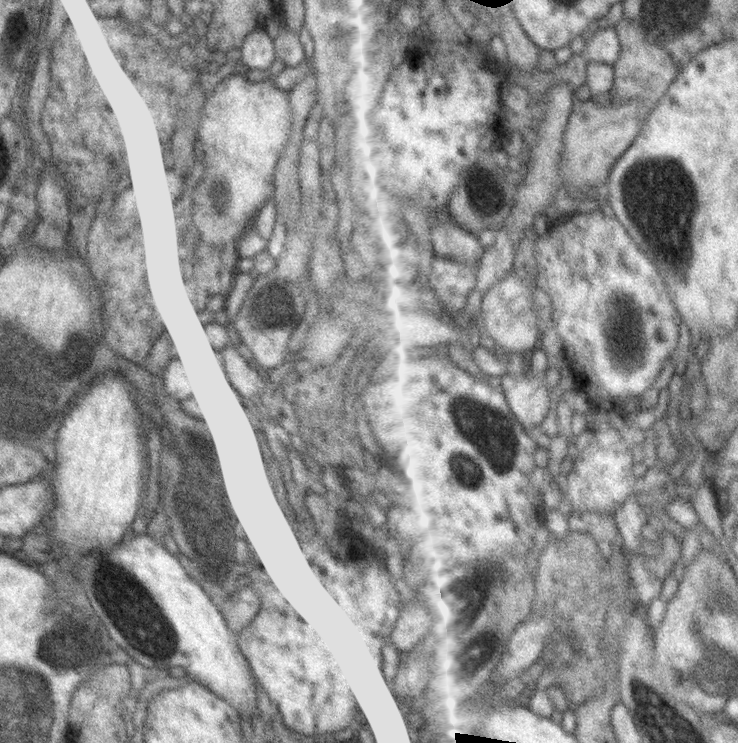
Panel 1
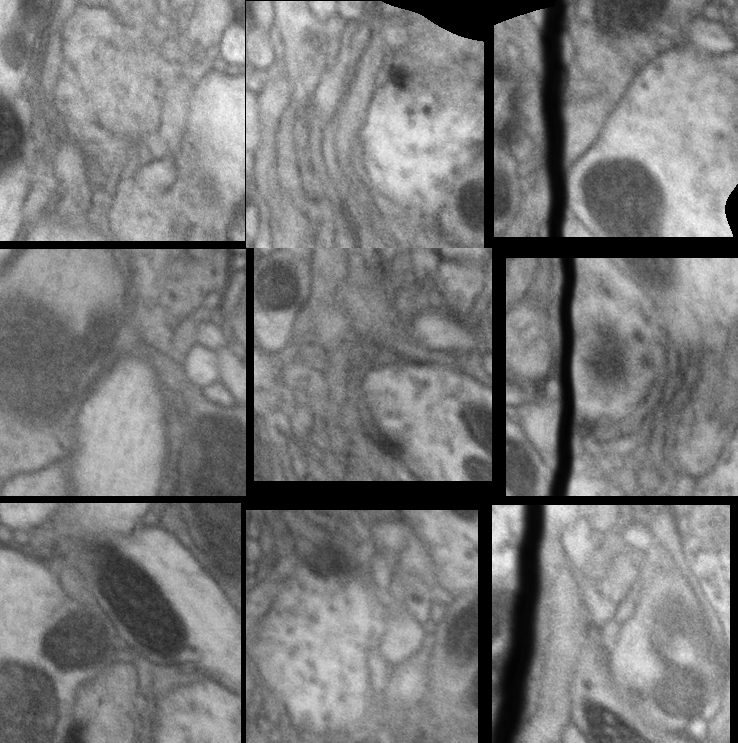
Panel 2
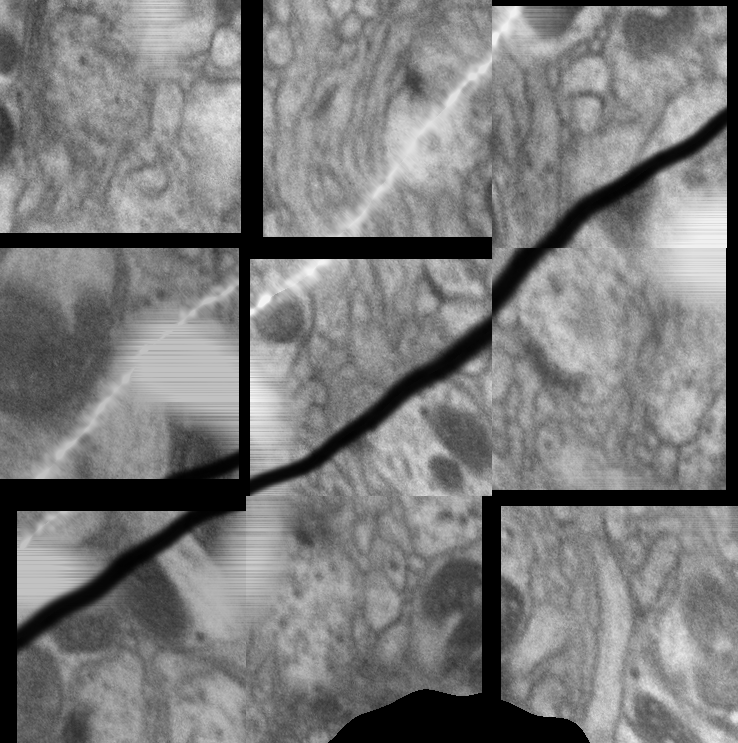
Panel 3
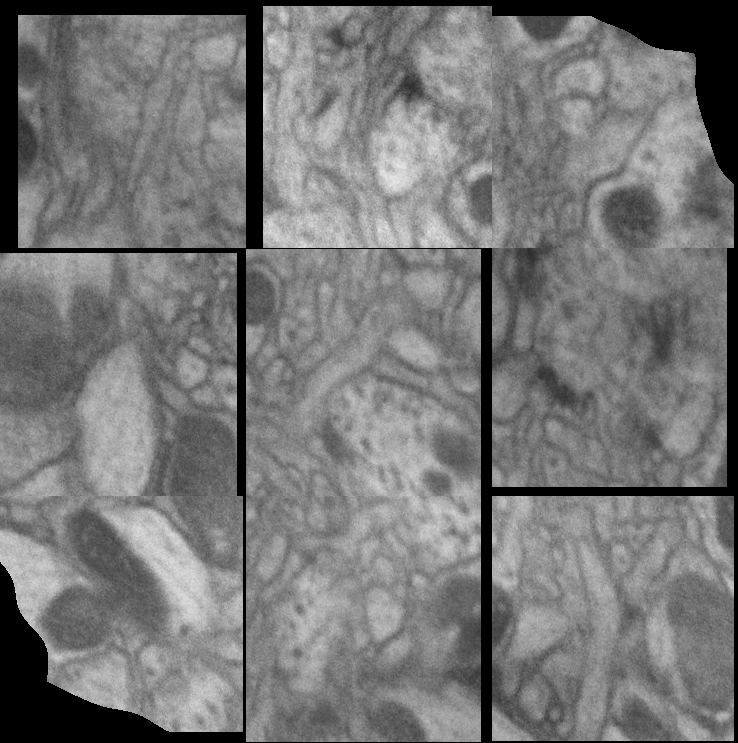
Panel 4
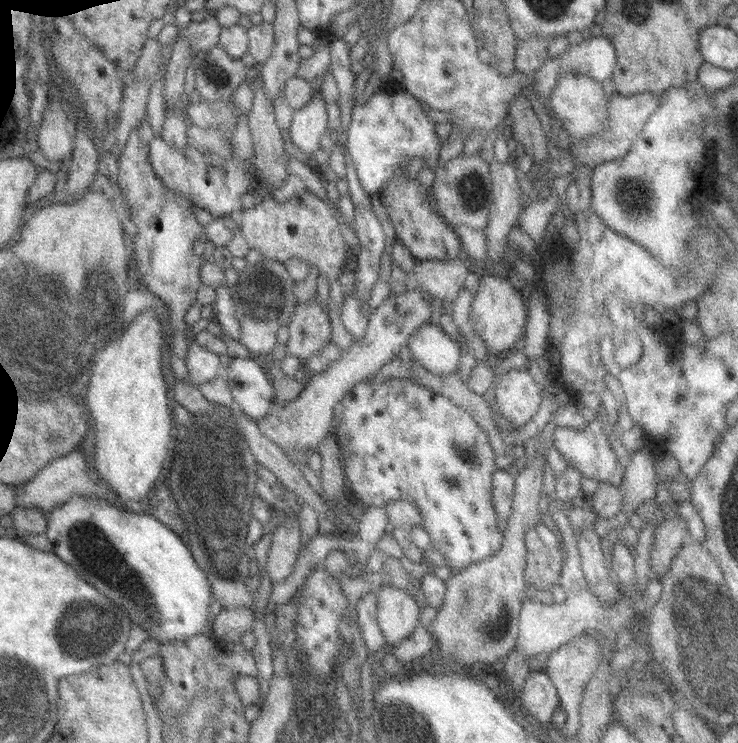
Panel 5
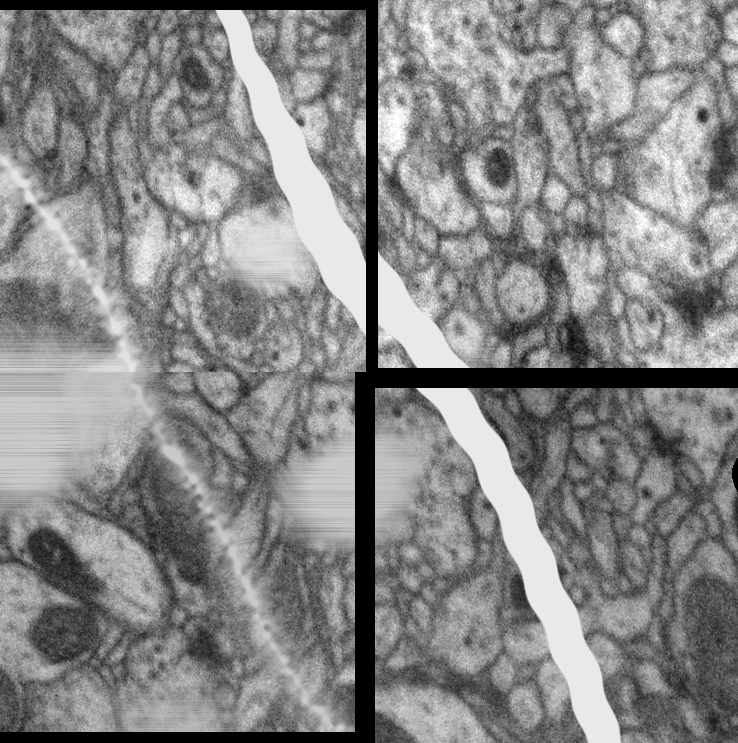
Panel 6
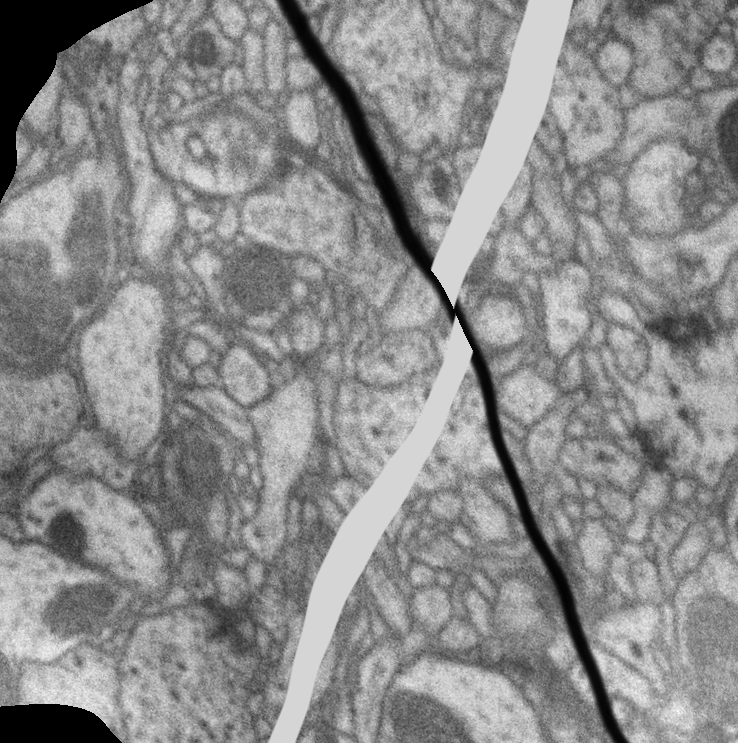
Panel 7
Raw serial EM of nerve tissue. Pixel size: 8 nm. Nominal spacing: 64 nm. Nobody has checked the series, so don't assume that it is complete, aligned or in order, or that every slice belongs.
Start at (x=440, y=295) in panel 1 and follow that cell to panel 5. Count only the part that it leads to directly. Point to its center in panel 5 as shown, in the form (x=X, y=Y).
(x=442, y=281)

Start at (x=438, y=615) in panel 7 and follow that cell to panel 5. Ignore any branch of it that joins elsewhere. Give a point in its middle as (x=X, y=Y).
(x=397, y=613)

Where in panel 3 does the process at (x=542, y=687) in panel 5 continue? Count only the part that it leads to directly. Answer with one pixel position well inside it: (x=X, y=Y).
(x=542, y=702)

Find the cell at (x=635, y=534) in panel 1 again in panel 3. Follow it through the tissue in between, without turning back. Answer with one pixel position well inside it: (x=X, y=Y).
(x=616, y=531)

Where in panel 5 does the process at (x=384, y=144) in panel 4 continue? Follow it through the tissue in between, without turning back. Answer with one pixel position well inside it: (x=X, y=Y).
(x=383, y=135)

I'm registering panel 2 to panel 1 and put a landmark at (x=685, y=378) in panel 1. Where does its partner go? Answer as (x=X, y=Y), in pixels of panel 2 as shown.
(x=672, y=404)

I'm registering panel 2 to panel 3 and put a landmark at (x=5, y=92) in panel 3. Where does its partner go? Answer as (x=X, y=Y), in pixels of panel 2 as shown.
(x=15, y=87)

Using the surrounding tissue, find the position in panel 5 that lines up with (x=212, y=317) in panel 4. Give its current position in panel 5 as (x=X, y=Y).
(x=221, y=312)

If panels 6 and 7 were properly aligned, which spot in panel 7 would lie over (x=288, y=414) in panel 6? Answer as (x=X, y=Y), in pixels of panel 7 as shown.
(x=312, y=410)

